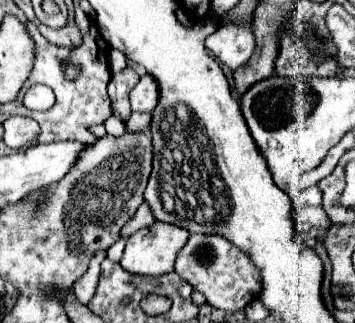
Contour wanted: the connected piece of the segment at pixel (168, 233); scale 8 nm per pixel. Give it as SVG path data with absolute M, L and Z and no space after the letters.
M156 221L152 227L140 229L136 233L132 233L128 237L124 255L120 259L120 265L136 275L150 275L150 277L158 277L158 275L166 275L174 269L176 263L176 255L178 251L184 247L184 243L188 241L190 233L184 231L182 227L172 227L170 223L160 223Z

